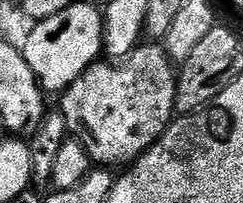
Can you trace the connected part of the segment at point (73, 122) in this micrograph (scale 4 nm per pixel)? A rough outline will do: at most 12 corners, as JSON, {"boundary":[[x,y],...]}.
{"boundary":[[143,42],[62,93],[68,133],[130,166],[176,119],[177,68]]}

